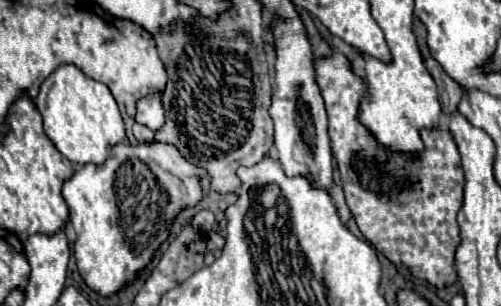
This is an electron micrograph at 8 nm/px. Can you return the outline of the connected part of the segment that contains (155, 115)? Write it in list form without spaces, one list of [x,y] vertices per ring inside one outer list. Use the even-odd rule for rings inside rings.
[[[160,92],[158,94],[152,94],[148,98],[140,98],[138,102],[138,114],[136,114],[136,122],[138,124],[144,124],[148,126],[150,130],[158,130],[166,116],[164,116],[164,108],[162,108],[162,102],[160,102]]]

